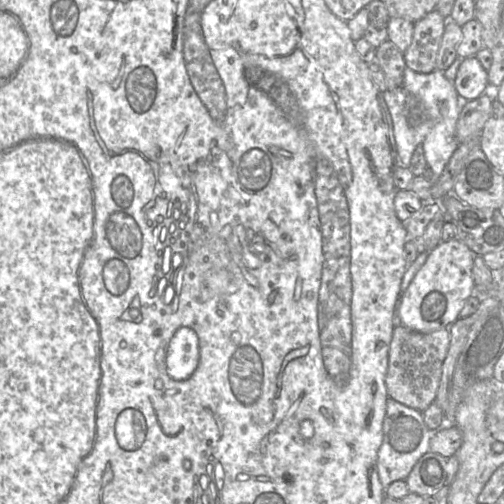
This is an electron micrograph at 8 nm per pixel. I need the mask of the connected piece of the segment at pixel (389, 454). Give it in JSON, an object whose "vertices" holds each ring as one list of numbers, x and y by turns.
{"vertices":[[388,397,383,420,383,440,377,458,378,476,385,489,394,481,406,480,417,461,430,451,430,440,434,432,425,424,423,411]]}

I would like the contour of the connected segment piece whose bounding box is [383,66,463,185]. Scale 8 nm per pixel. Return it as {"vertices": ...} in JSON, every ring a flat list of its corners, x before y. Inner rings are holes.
{"vertices":[[406,66,402,86,395,90,384,91,383,97,392,118,400,166,409,167,415,149,421,146,428,166,433,171,433,178,429,180,433,185,460,144,457,140,456,124,463,107,463,100,455,90,453,81,444,76,444,71,418,73],[407,95,419,98,426,110,427,120,417,126,410,126,407,122,407,110,405,110]]}

